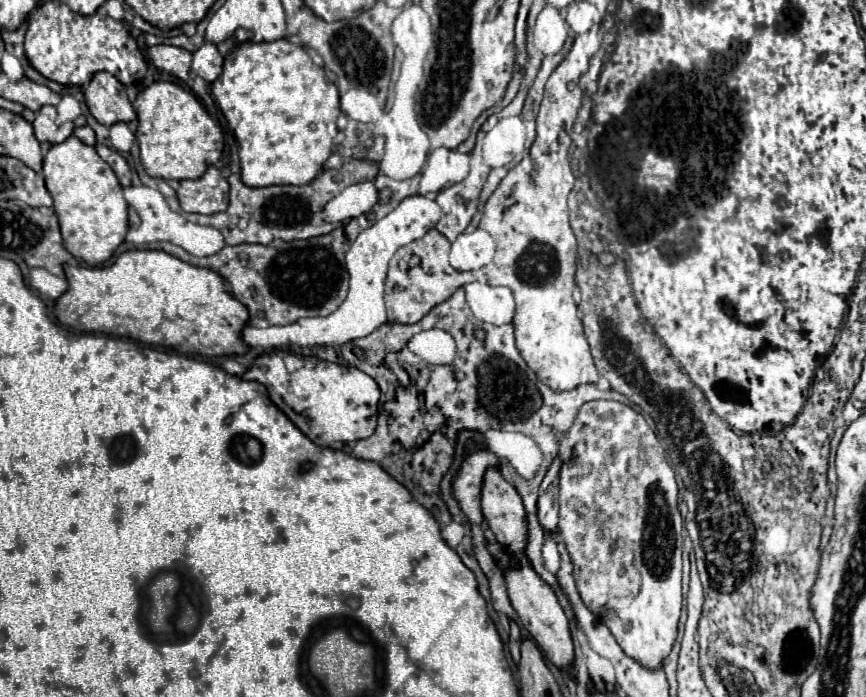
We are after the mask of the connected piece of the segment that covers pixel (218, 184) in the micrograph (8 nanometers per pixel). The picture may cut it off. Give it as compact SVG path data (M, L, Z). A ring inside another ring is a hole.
M208 167L198 179L184 179L176 189L186 213L220 213L228 207L228 181L216 167Z

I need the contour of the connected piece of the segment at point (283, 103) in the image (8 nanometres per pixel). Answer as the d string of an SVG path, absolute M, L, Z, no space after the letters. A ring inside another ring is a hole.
M278 39L272 43L242 43L238 45L226 59L224 59L224 71L222 75L211 84L211 94L220 110L224 113L230 129L236 135L238 147L240 147L240 167L242 167L242 181L248 187L268 187L268 185L308 185L318 171L324 167L326 159L332 155L332 147L334 147L334 137L338 133L336 121L340 117L340 93L336 89L334 83L330 83L326 79L326 73L322 67L314 65L310 55L306 53L304 47L290 43L288 39Z

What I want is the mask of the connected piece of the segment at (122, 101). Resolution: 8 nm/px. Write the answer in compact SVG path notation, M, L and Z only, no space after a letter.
M96 73L84 89L84 98L90 113L102 125L110 127L118 121L130 123L136 119L124 85L110 73Z

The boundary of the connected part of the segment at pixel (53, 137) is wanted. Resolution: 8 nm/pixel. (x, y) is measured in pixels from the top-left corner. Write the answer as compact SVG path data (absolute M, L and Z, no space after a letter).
M44 105L34 119L34 133L38 141L48 141L48 143L62 143L68 139L74 131L74 123L58 121L58 113L52 105Z

